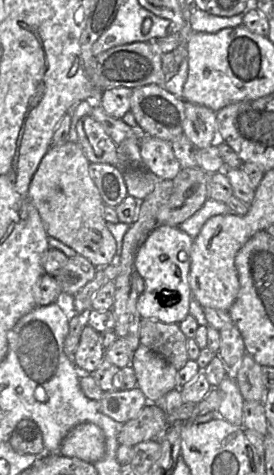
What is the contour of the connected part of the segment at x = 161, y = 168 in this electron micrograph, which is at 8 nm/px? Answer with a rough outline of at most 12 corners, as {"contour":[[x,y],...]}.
{"contour":[[139,141],[143,166],[158,180],[181,169],[170,142]]}

